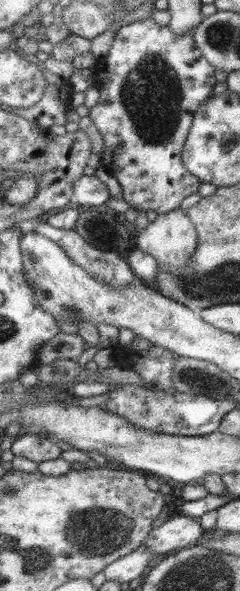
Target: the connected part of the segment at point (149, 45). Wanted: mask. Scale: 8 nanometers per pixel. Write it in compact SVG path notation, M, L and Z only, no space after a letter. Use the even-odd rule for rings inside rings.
M150 17L120 27L111 42L110 52L114 54L114 58L106 60L106 66L112 66L112 72L103 76L102 74L95 76L96 80L98 80L96 87L99 92L99 101L89 108L88 115L92 119L98 133L102 136L102 141L104 141L102 142L100 164L117 180L120 186L122 200L126 204L129 204L132 209L144 211L155 210L157 214L164 214L165 212L178 209L180 202L189 194L196 193L198 185L201 183L196 176L192 176L184 168L181 159L181 150L186 141L186 136L188 136L188 130L190 130L193 112L196 112L198 105L202 104L202 102L212 95L212 88L216 84L216 78L214 77L215 68L202 56L201 50L196 46L190 32L183 35L175 35L168 25L159 26Z

